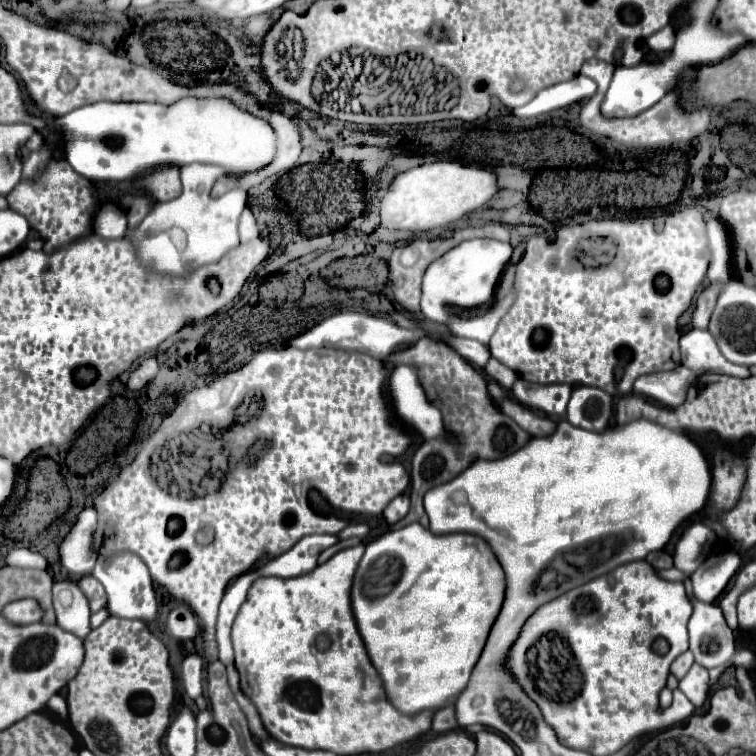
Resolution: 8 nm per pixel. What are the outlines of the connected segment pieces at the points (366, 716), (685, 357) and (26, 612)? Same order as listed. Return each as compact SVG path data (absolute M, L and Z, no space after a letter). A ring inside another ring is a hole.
M363 544L341 550L305 576L285 580L275 576L257 578L235 616L231 642L235 650L235 666L241 676L241 690L255 704L269 736L281 744L307 750L321 748L335 754L385 752L431 728L433 712L407 716L389 704L379 674L373 668L365 644L357 632L349 592L363 550ZM323 638L325 648L319 644Z
M691 328L681 336L679 344L681 344L681 364L695 374L715 372L715 374L727 374L737 378L749 376L747 366L739 366L723 358L709 330Z
M15 600L1 610L1 616L11 624L33 624L41 620L41 608L35 600Z

